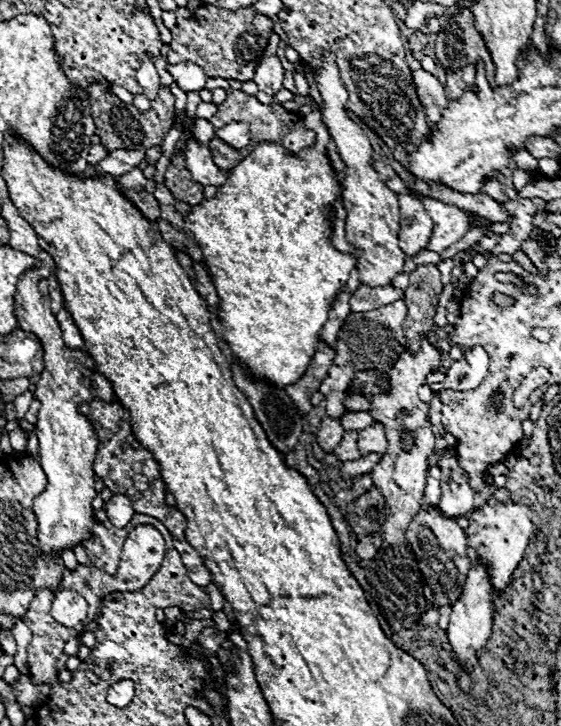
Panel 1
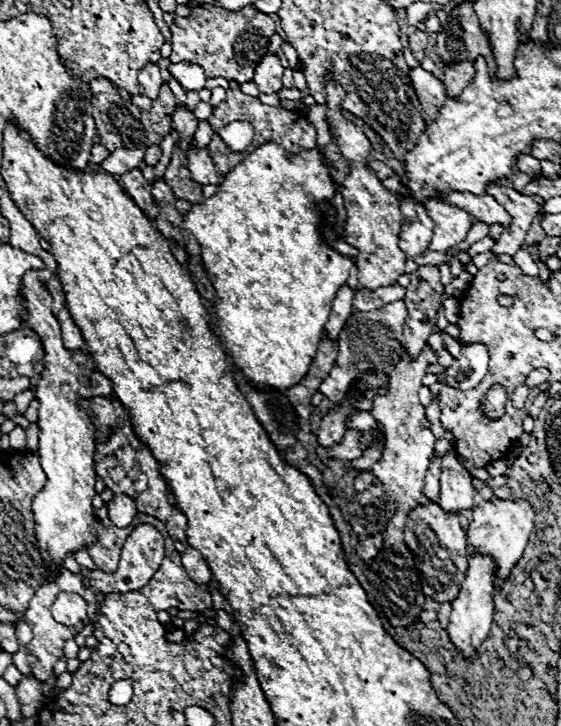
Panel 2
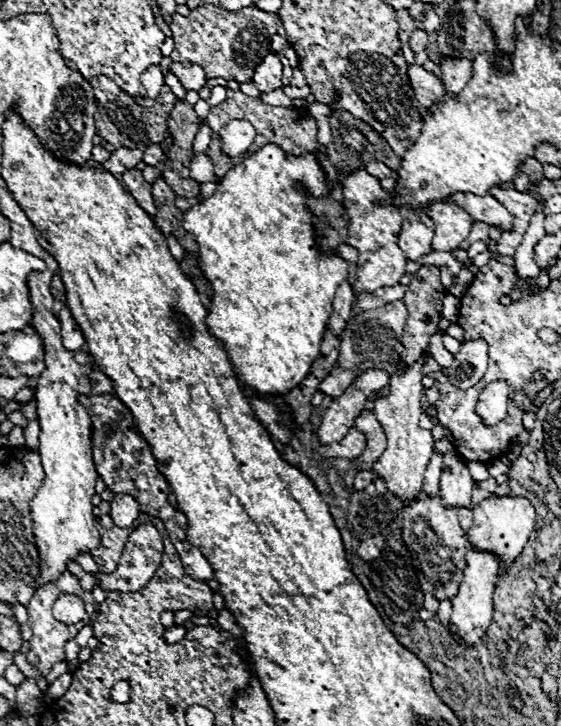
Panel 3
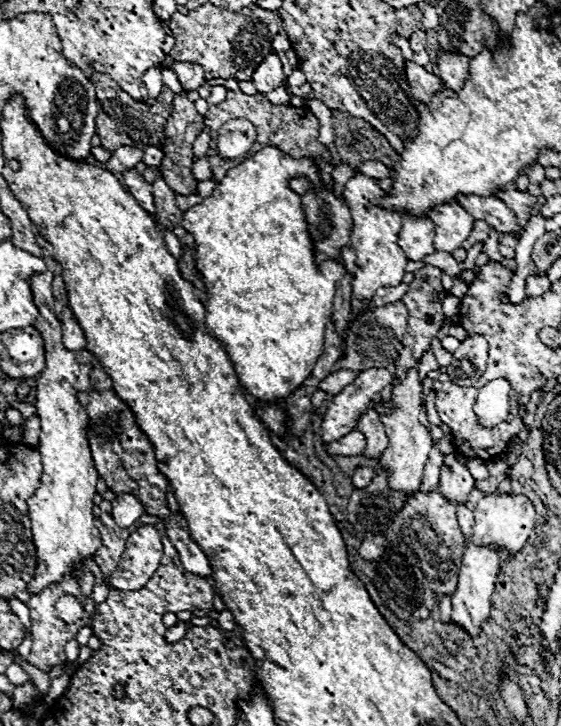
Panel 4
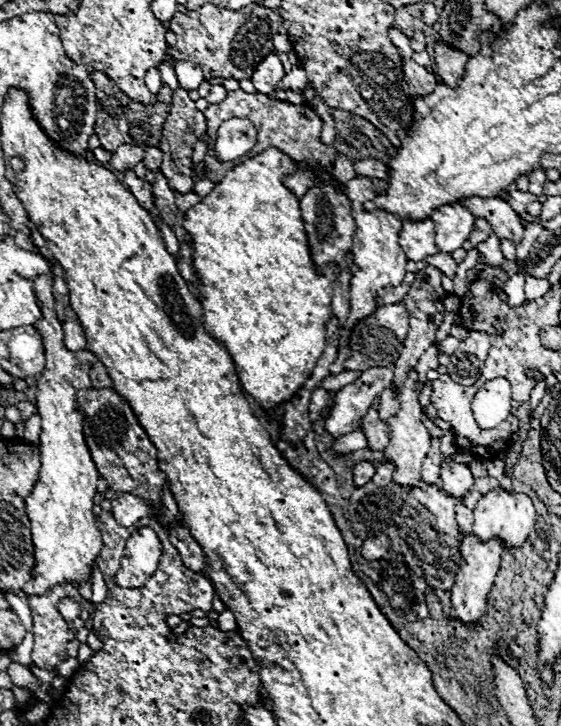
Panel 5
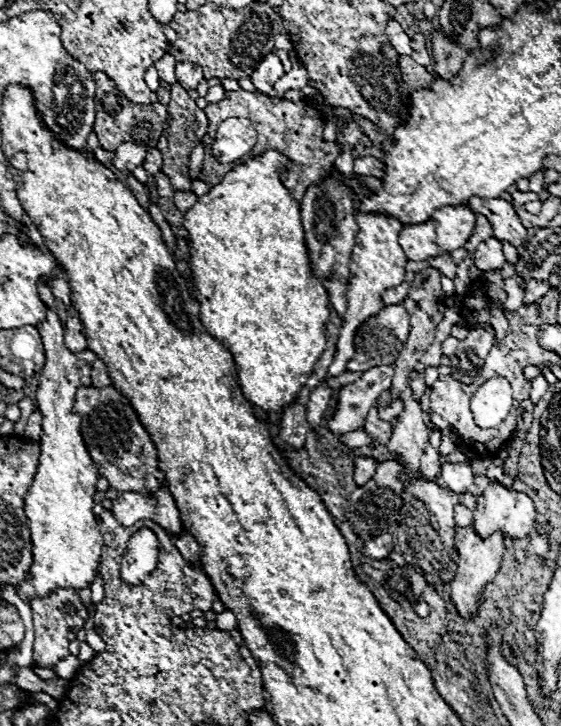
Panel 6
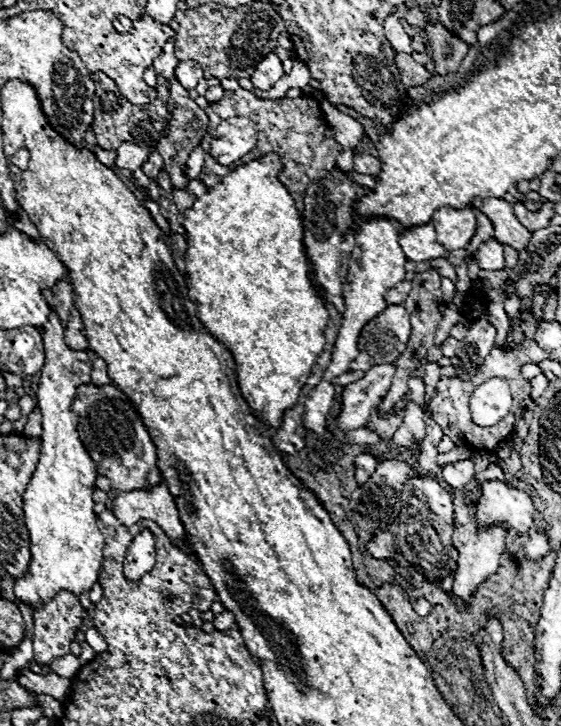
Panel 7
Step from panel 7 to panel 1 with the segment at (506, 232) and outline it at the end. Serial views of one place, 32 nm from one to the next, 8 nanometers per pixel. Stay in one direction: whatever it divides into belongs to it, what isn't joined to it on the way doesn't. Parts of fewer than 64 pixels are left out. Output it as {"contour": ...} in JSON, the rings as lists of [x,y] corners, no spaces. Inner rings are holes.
{"contour":[[[434,186],[432,188],[432,198],[454,204],[454,206],[458,206],[464,212],[470,212],[474,216],[482,216],[482,218],[490,220],[490,224],[506,222],[510,218],[508,212],[494,198],[490,198],[486,194],[460,194],[460,192],[454,192],[450,188]]]}

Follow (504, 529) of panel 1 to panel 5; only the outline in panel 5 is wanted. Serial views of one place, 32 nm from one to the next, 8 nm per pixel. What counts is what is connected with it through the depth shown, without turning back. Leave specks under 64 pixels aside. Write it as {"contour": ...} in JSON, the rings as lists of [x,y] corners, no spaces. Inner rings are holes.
{"contour":[[[494,488],[478,500],[478,506],[474,508],[474,530],[472,532],[480,540],[500,536],[502,542],[510,542],[512,546],[520,546],[528,538],[530,530],[534,528],[534,522],[536,522],[534,504],[526,494],[506,492],[502,488]]]}

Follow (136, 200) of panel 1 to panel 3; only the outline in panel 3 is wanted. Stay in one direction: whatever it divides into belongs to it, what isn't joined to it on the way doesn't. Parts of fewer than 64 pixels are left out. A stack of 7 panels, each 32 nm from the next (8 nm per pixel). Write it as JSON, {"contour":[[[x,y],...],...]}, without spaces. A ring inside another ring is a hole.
{"contour":[[[132,168],[128,172],[122,174],[122,184],[124,188],[134,196],[134,200],[138,202],[140,208],[144,208],[150,216],[156,216],[156,204],[152,198],[152,186],[142,178],[142,172]]]}

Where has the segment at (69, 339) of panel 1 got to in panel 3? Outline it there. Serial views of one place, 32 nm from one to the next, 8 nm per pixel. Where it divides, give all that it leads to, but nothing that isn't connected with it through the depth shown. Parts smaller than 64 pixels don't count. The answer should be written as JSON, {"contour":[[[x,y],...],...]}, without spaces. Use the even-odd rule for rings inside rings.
{"contour":[[[62,308],[58,314],[58,320],[62,324],[62,342],[66,344],[66,348],[70,350],[82,350],[86,346],[86,340],[82,336],[82,330],[78,328],[76,320],[72,318],[68,308]]]}

